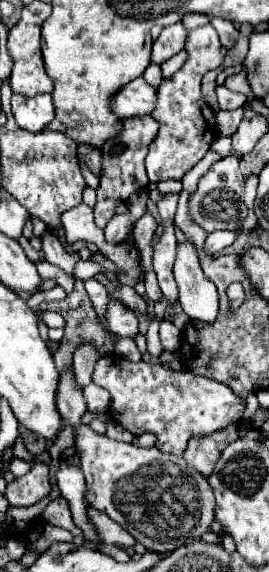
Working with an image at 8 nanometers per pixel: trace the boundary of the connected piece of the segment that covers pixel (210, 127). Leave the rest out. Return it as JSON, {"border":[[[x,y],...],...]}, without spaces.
{"border":[[[210,24],[190,30],[186,38],[186,64],[158,86],[158,104],[152,118],[158,120],[160,132],[146,156],[146,172],[150,182],[182,180],[182,176],[204,158],[204,154],[210,150],[210,144],[218,138],[214,112],[202,96],[202,76],[208,70],[222,66],[224,56],[220,54],[220,48],[222,44],[218,34]]]}

